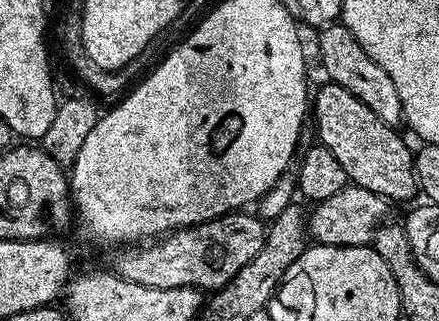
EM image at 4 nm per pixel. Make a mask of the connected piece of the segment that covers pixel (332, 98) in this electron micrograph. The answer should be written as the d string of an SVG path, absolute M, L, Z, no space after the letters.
M325 82L311 100L311 116L317 119L317 136L320 147L331 150L335 158L339 161L339 166L343 166L346 177L352 183L358 184L361 188L371 190L375 194L385 197L390 202L396 200L409 200L413 195L418 195L419 185L417 182L417 170L415 167L414 149L409 149L405 145L405 140L396 132L394 125L390 121L379 118L371 106L367 106L351 90L347 90L341 84Z

